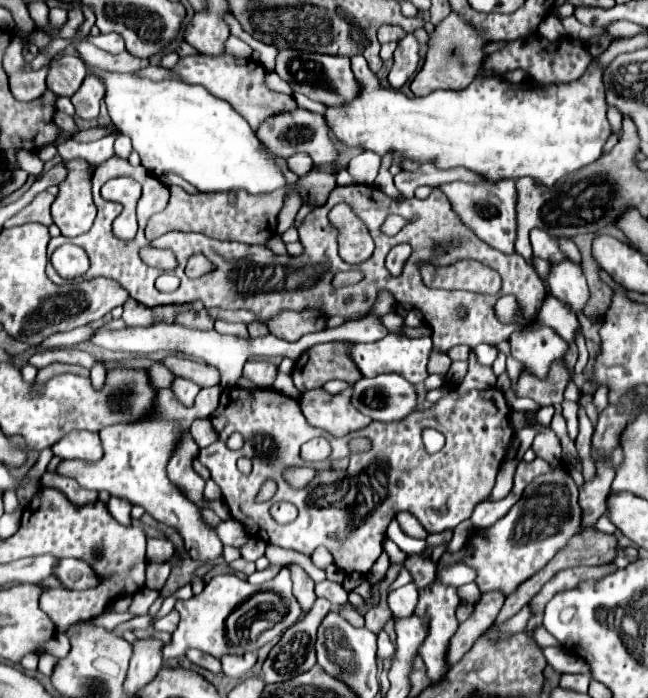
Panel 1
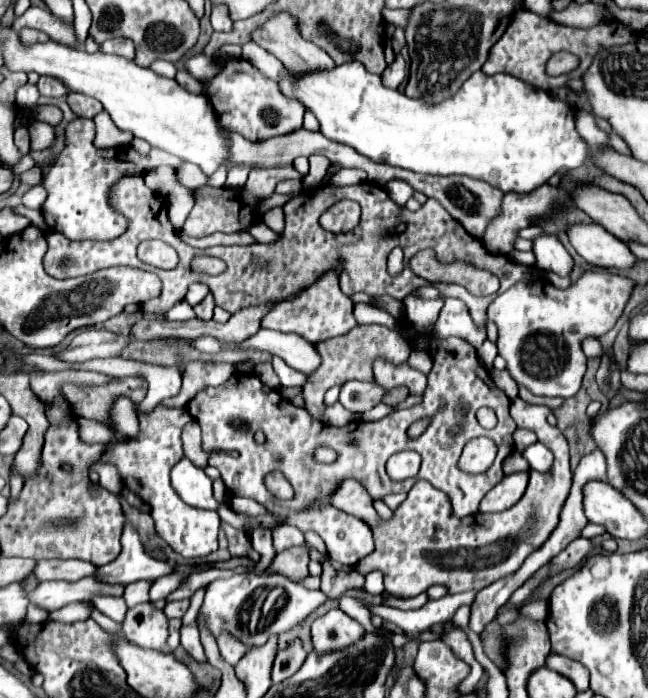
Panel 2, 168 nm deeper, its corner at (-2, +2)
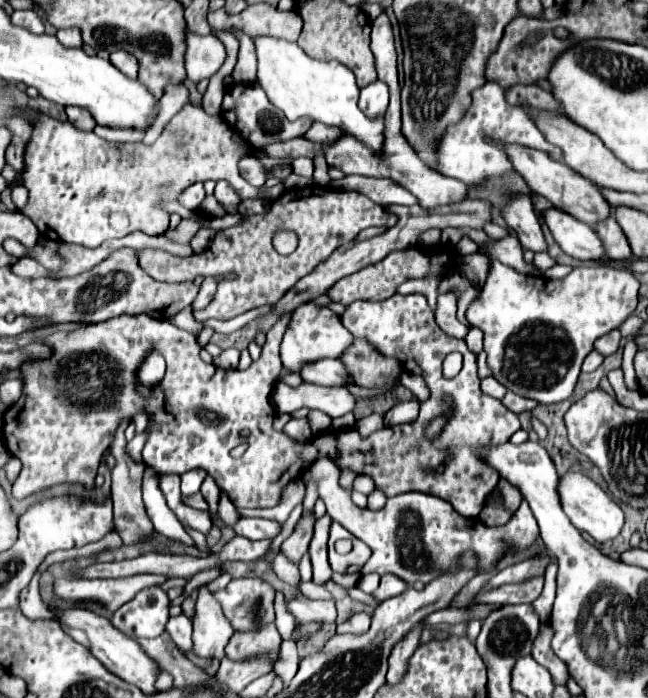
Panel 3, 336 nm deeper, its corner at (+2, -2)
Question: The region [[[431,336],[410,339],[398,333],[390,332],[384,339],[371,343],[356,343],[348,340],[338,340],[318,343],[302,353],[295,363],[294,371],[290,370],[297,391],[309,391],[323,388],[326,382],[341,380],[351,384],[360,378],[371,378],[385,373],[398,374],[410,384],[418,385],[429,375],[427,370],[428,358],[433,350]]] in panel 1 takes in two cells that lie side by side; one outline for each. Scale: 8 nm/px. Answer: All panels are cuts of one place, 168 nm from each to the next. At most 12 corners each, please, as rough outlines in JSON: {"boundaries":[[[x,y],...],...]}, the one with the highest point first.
{"boundaries":[[[395,331],[352,344],[363,377],[394,373],[414,386],[428,377],[431,336]],[[353,342],[318,343],[290,370],[297,391],[357,383]]]}

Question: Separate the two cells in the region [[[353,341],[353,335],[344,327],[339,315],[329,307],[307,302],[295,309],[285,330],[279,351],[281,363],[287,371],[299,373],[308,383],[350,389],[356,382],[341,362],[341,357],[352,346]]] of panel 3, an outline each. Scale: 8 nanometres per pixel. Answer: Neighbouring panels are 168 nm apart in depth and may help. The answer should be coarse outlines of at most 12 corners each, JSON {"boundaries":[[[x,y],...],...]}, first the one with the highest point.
{"boundaries":[[[312,301],[300,305],[279,351],[299,373],[339,359],[354,341],[340,316]],[[339,359],[305,365],[301,378],[322,387],[356,382]]]}

